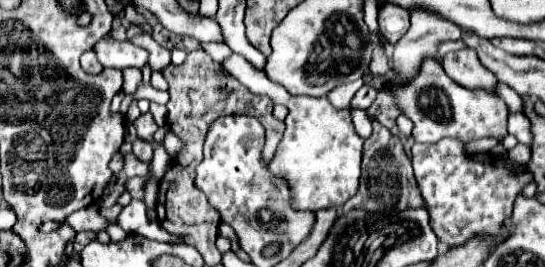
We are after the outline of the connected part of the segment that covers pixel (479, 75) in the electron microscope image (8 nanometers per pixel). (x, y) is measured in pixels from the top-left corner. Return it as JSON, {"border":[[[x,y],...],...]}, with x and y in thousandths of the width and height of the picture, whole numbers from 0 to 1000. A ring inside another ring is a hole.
{"border":[[[850,184],[839,199],[817,206],[809,221],[809,243],[831,303],[839,303],[857,333],[901,333],[901,341],[908,333],[912,288],[905,288],[905,273],[883,243],[868,184]]]}

